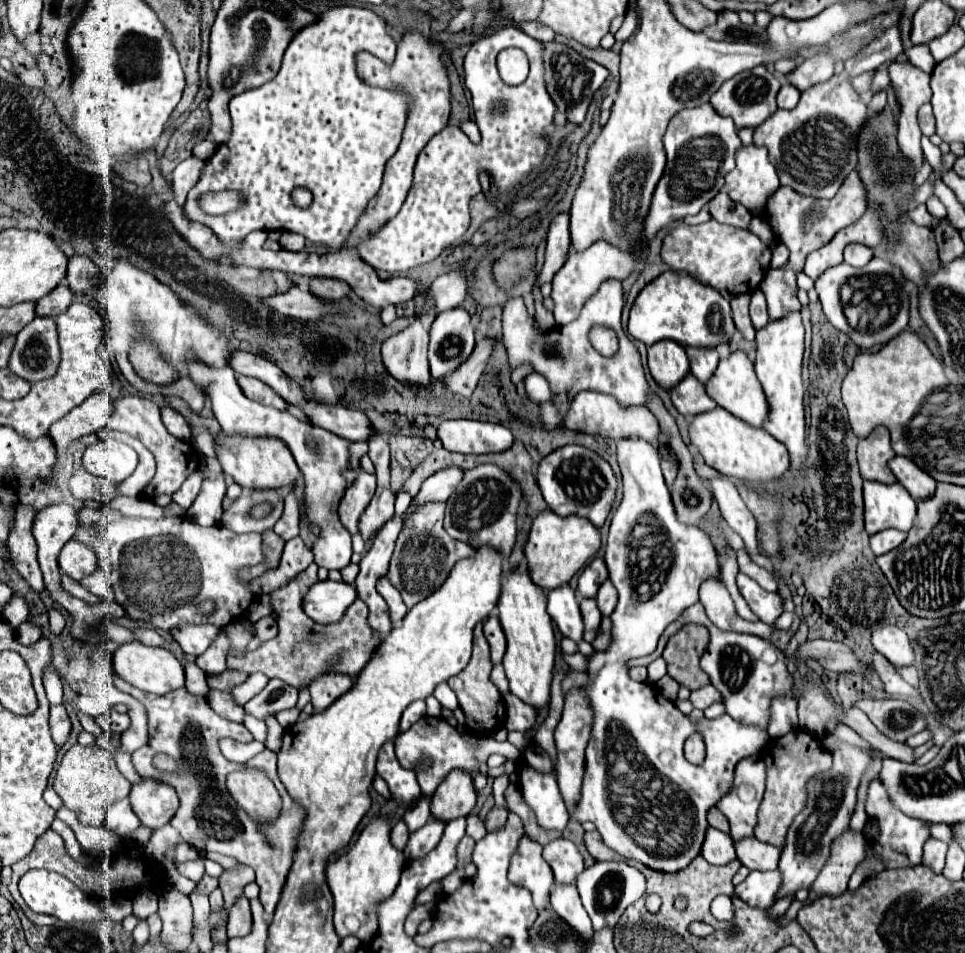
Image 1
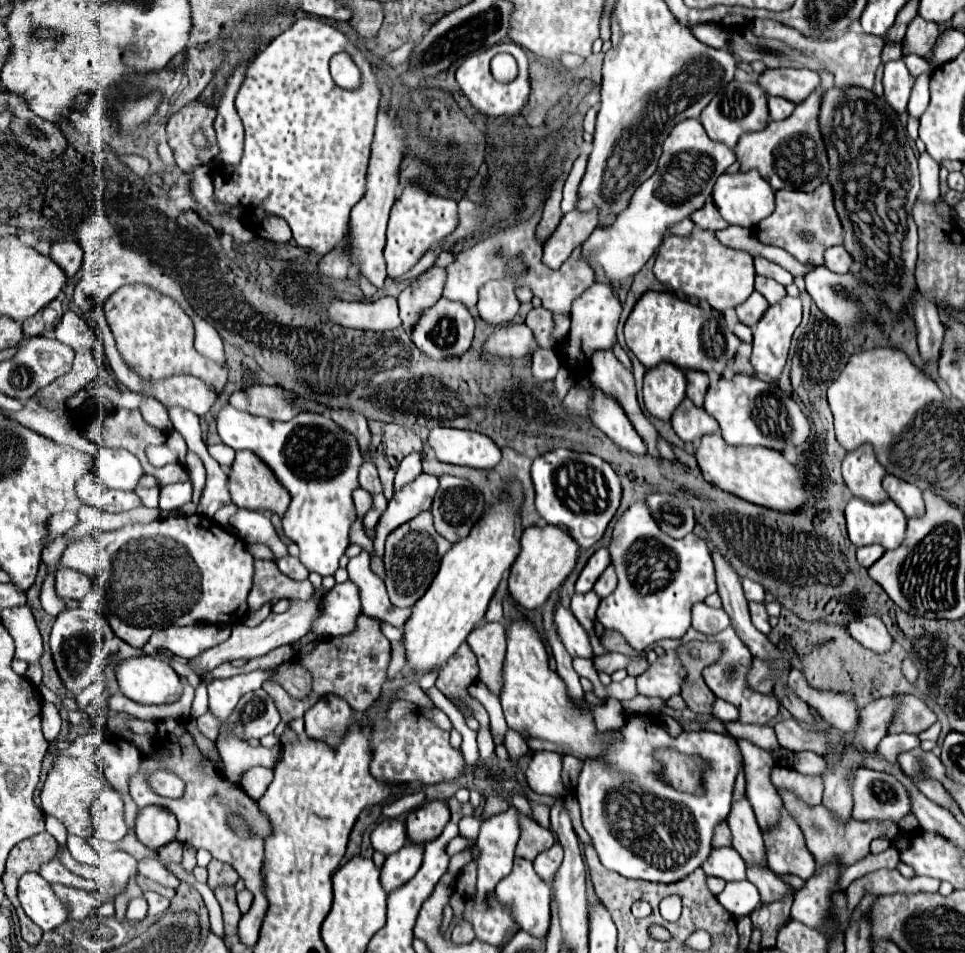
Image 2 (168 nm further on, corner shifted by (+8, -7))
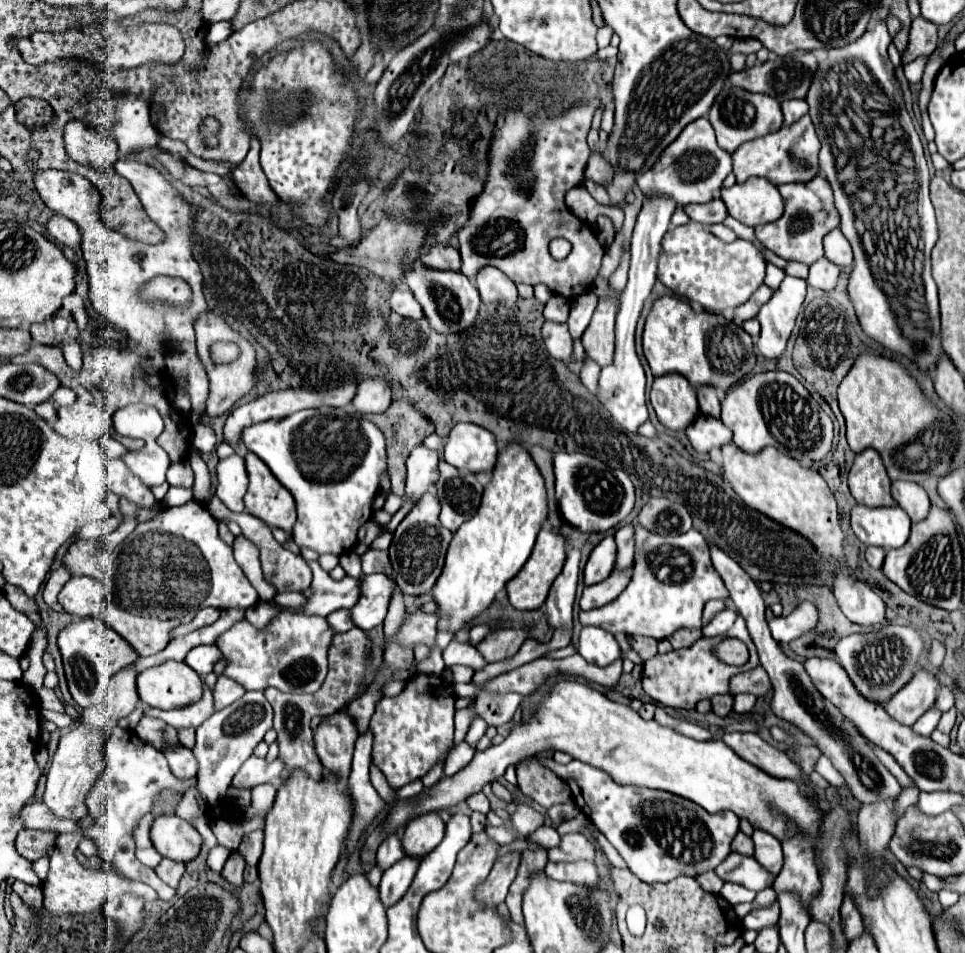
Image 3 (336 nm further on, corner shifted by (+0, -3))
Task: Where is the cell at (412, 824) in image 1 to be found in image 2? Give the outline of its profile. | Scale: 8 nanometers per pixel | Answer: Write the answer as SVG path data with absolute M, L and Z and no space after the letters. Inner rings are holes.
M386 819L372 831L372 847L384 855L396 853L408 841L406 825L398 819Z

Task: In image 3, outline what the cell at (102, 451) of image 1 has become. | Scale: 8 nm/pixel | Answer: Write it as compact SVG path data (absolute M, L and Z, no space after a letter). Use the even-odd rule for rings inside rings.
M148 441L140 451L128 451L122 461L136 473L144 485L154 487L162 485L166 481L166 471L170 467L170 457L168 453L156 443Z

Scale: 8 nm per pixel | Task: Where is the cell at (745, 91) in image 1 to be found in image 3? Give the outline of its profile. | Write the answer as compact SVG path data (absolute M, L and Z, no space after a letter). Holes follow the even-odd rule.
M724 87L716 95L716 101L710 107L708 121L712 123L716 131L718 145L724 151L734 153L742 143L778 131L782 127L782 111L780 111L780 103L774 97L760 95L760 93L748 93L736 87Z

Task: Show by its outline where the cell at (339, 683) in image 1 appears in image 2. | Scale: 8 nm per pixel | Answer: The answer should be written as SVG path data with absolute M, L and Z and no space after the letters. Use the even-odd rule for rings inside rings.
M326 695L318 699L304 715L306 733L310 737L328 737L328 733L344 733L348 729L348 721L352 721L354 711L346 699L338 695Z

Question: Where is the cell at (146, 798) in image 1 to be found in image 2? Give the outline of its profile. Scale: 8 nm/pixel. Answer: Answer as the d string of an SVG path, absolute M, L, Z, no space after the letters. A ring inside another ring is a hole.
M156 805L142 807L142 809L138 809L136 821L134 821L134 833L146 847L156 851L158 847L162 847L174 839L176 817L168 809L162 809Z

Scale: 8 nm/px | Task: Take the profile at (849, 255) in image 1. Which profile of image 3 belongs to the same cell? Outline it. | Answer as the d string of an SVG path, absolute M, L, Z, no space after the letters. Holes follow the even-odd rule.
M832 229L824 237L824 255L826 255L826 259L830 259L832 263L836 263L840 267L852 265L852 247L850 247L848 239L840 233L840 229Z

